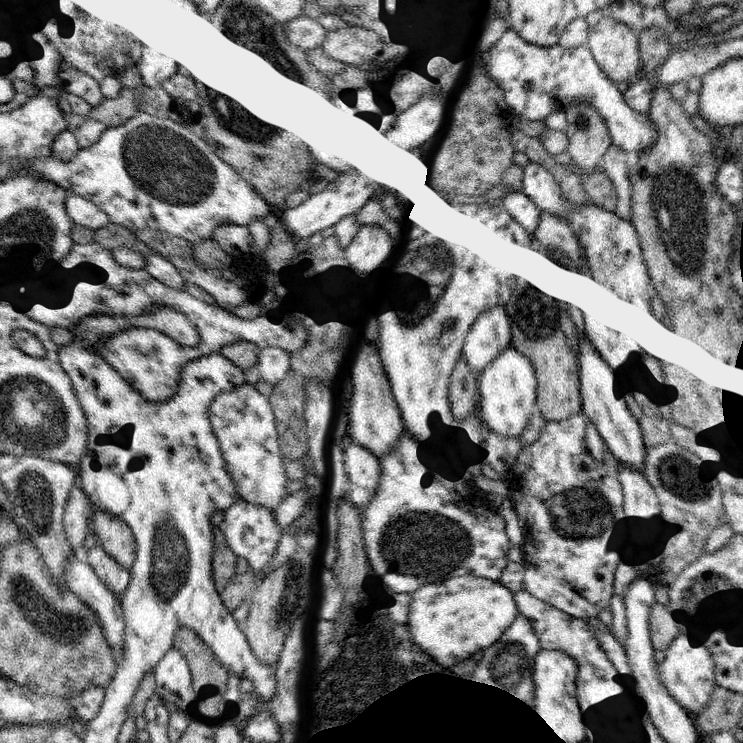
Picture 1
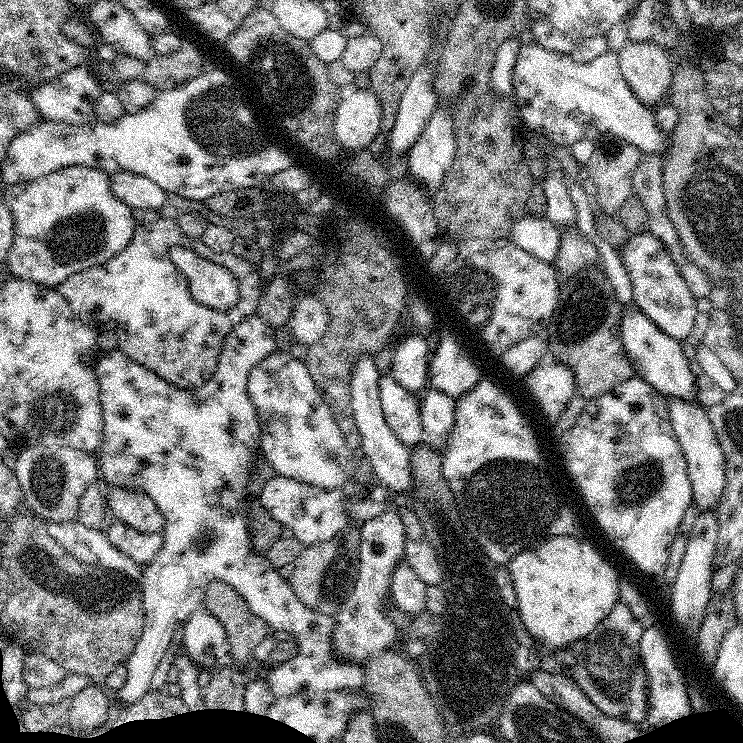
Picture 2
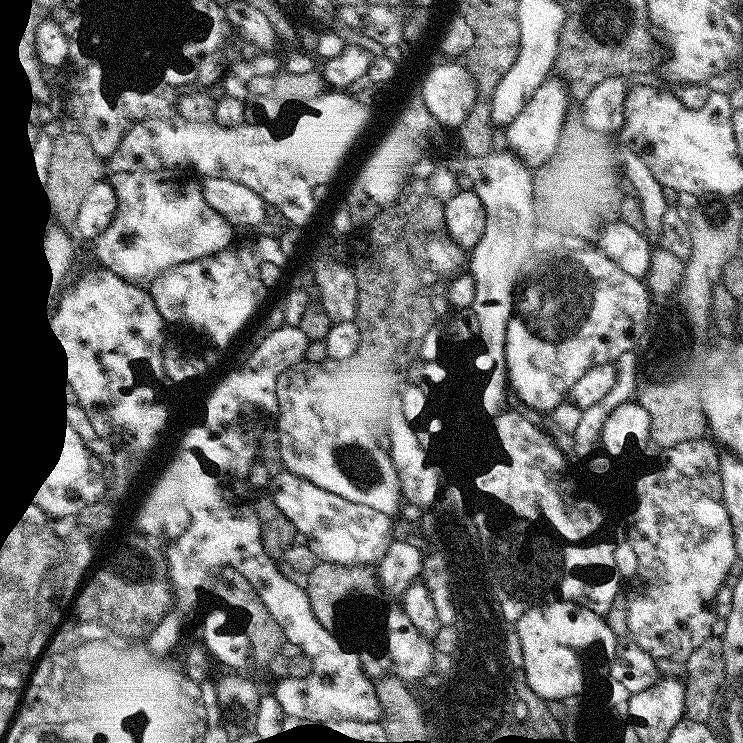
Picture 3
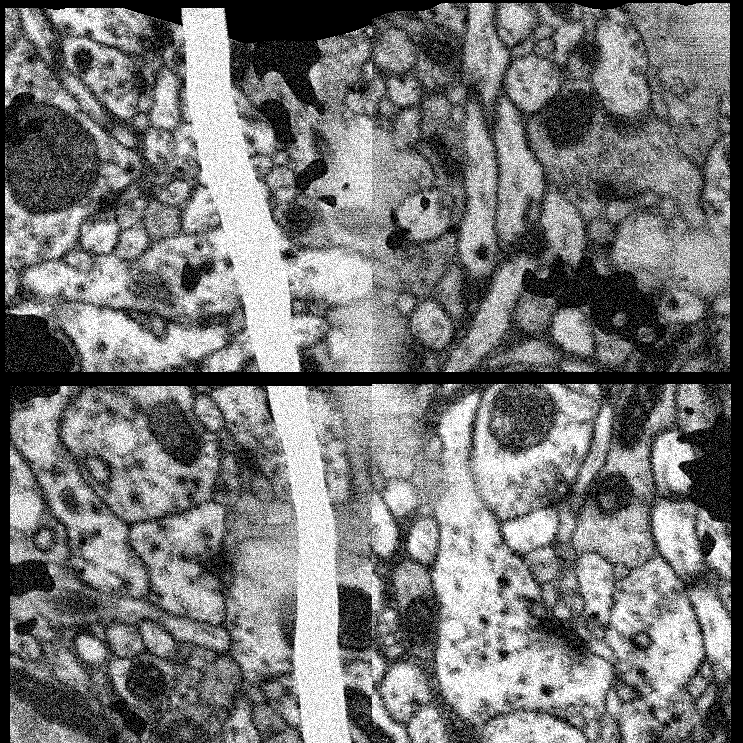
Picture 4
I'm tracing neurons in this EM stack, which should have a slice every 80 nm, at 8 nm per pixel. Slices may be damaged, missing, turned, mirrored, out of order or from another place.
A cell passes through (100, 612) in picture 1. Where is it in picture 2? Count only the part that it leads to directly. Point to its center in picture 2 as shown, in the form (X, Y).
(92, 546)

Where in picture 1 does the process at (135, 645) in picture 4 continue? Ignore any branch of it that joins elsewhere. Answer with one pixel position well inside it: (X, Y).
(116, 538)

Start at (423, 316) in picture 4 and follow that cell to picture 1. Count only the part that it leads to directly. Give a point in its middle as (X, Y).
(370, 249)

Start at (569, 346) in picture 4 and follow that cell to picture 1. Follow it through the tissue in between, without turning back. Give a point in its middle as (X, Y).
(517, 203)

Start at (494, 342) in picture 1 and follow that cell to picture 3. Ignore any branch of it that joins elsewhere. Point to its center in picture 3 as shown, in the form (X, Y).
(596, 386)

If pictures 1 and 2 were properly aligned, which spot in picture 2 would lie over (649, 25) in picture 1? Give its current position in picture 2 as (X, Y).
(682, 44)

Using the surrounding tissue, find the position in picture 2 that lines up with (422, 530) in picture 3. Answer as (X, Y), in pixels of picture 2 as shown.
(394, 499)

